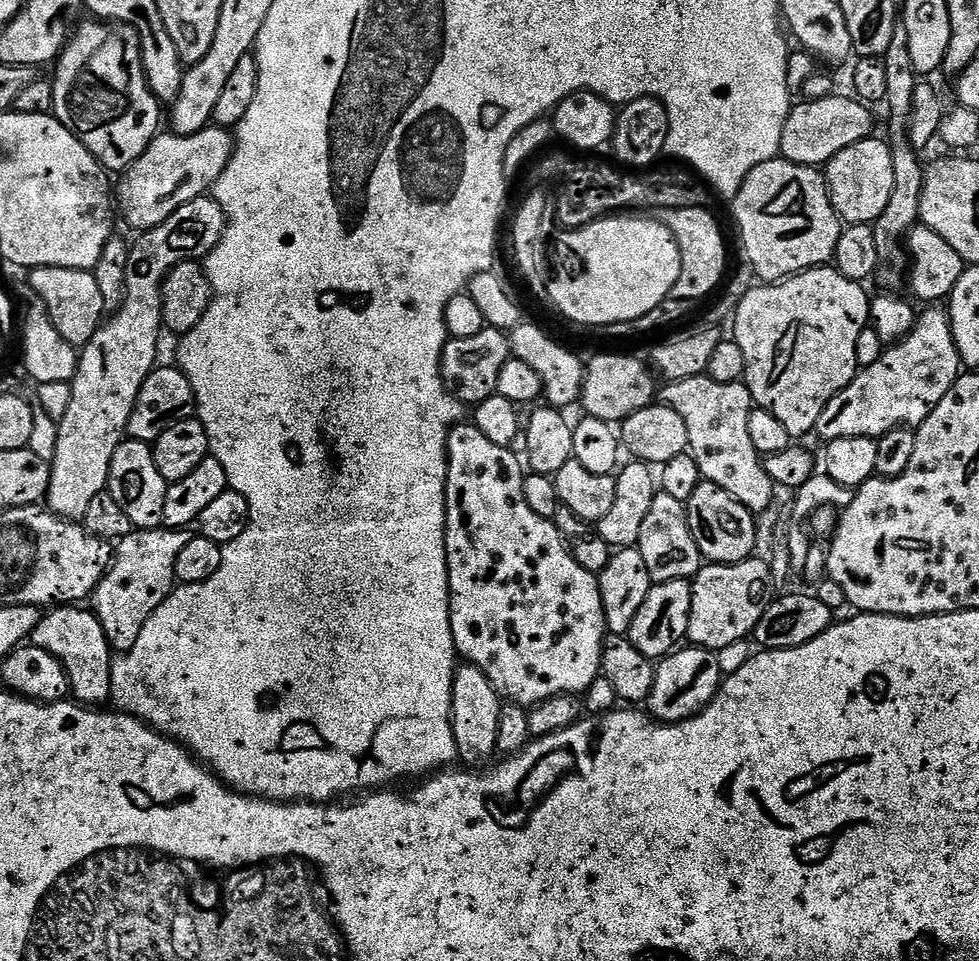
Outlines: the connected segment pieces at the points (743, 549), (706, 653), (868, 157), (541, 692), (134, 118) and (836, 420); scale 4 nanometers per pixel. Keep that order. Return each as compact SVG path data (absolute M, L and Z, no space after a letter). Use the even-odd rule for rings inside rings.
M702 482L694 494L686 501L690 530L694 534L694 542L698 542L698 550L705 561L713 564L737 564L749 559L756 548L757 517L746 510L722 486Z
M680 646L656 664L654 686L646 701L646 711L661 724L677 724L697 716L716 696L722 683L716 652L711 648Z
M877 138L860 140L854 146L842 150L826 165L828 192L832 195L832 205L845 225L870 224L886 210L890 193L894 190L894 162L892 150L887 143Z
M461 422L448 435L448 477L444 491L446 494L444 541L446 542L446 558L448 559L450 626L454 634L456 651L467 663L478 666L478 670L482 670L482 674L486 674L486 678L490 678L494 690L505 701L535 706L541 704L543 700L549 700L555 696L583 694L590 686L590 682L594 682L602 675L600 663L602 662L606 625L597 573L582 570L582 566L578 566L578 562L572 557L565 537L561 536L555 523L534 514L534 510L530 510L524 493L525 475L526 468L521 457L512 454L509 448L503 448L490 442L490 438L486 438L486 434L482 434L482 430L478 430L475 423Z
M95 18L89 19L89 21L89 24L82 25L83 23L81 23L79 27L71 33L68 45L64 47L64 51L61 52L59 60L55 61L54 69L56 68L56 77L52 76L50 80L53 86L52 112L56 119L62 122L62 126L66 126L70 129L71 132L80 139L82 146L86 146L86 150L90 150L90 154L94 154L94 158L105 170L112 174L120 174L129 168L130 165L147 150L152 140L155 139L161 131L160 111L162 111L162 105L160 101L156 99L156 96L148 85L148 79L142 66L142 54L140 53L140 43L138 42L138 34L136 31L126 27L125 24L101 22Z
M932 306L919 313L912 335L885 347L874 366L860 368L856 377L828 403L814 432L824 442L846 438L879 438L890 430L919 426L946 398L946 390L962 374L962 361L954 342L947 311Z

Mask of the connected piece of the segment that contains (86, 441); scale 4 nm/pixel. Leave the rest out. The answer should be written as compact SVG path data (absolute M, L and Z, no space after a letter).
M202 195L174 210L164 222L148 232L140 232L135 237L136 244L134 240L129 247L122 306L105 319L92 341L84 345L79 353L76 376L70 381L72 397L70 406L66 410L66 418L62 418L55 425L56 453L50 456L52 473L48 483L46 504L57 516L73 522L83 521L94 494L107 489L110 462L114 458L114 450L118 450L121 440L125 439L128 419L134 410L138 390L142 390L142 382L146 382L146 378L158 364L156 347L160 344L160 332L162 333L164 322L160 287L163 286L165 278L174 266L187 260L203 261L204 257L214 250L214 246L218 246L226 224L224 211L218 206L216 200Z

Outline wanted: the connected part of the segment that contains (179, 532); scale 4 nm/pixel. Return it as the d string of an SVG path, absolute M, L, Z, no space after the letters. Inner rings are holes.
M161 526L133 530L115 545L112 564L90 597L90 611L102 622L113 653L127 654L131 650L134 642L138 642L138 634L142 634L142 626L146 626L146 618L150 618L177 587L174 562L178 562L178 554L192 538L191 531Z

